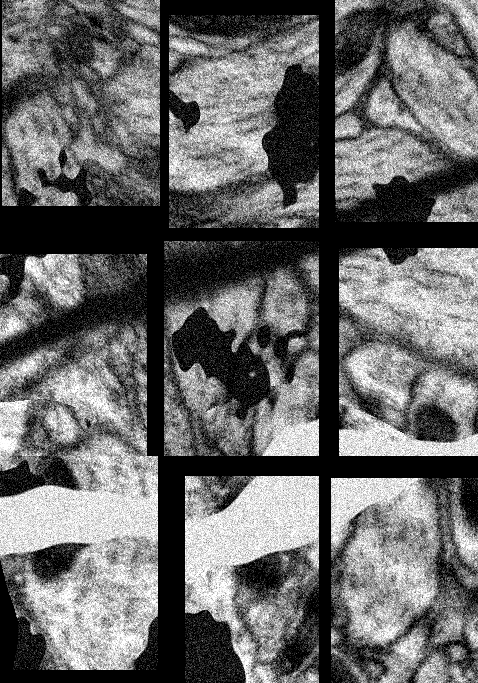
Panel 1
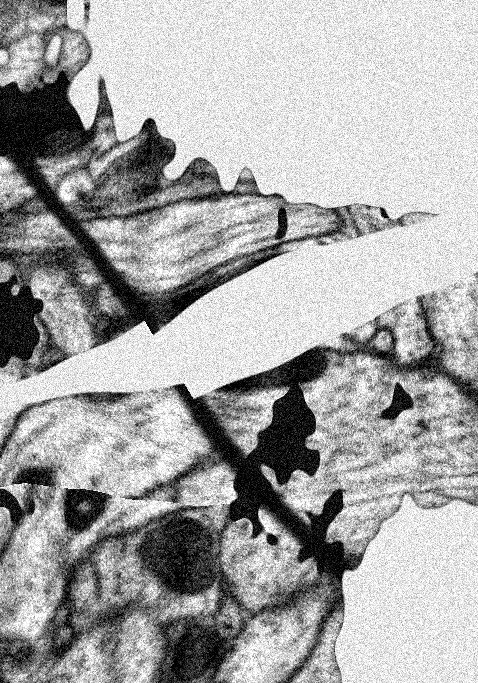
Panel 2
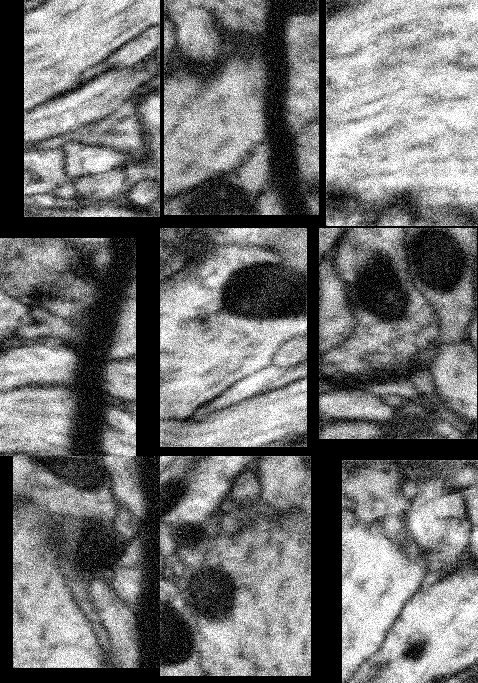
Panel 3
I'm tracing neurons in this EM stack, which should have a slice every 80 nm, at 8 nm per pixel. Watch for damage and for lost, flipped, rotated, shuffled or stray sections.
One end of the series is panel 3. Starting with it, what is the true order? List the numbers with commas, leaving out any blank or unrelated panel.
3, 2, 1

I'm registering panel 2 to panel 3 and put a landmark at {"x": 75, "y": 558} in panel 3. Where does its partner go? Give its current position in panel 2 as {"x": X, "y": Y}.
{"x": 166, "y": 678}

